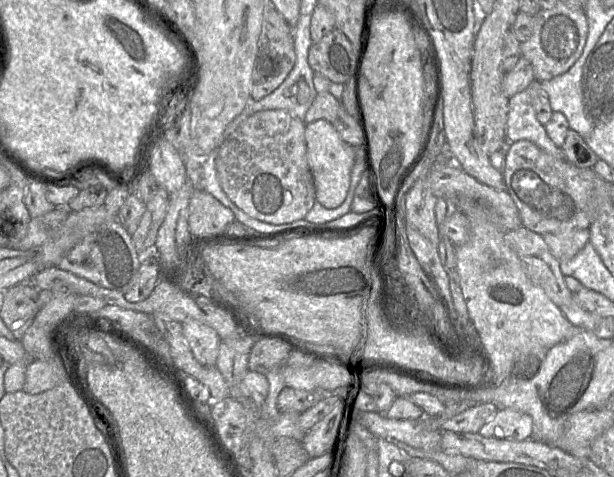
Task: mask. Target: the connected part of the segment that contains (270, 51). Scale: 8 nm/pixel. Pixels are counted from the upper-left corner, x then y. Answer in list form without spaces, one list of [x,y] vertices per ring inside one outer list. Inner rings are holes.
[[[293,29],[282,38],[257,42],[251,71],[250,97],[259,100],[275,90],[295,63]]]

